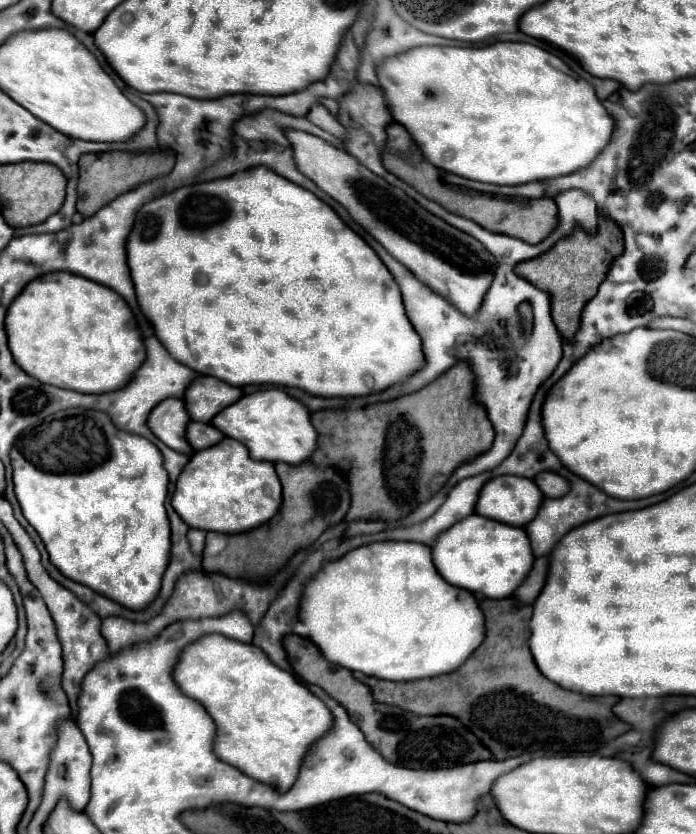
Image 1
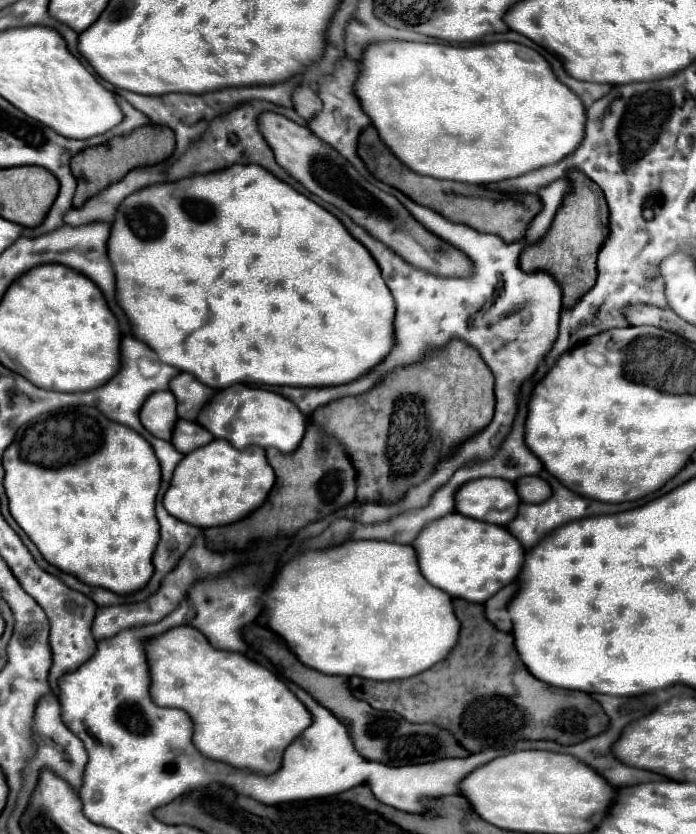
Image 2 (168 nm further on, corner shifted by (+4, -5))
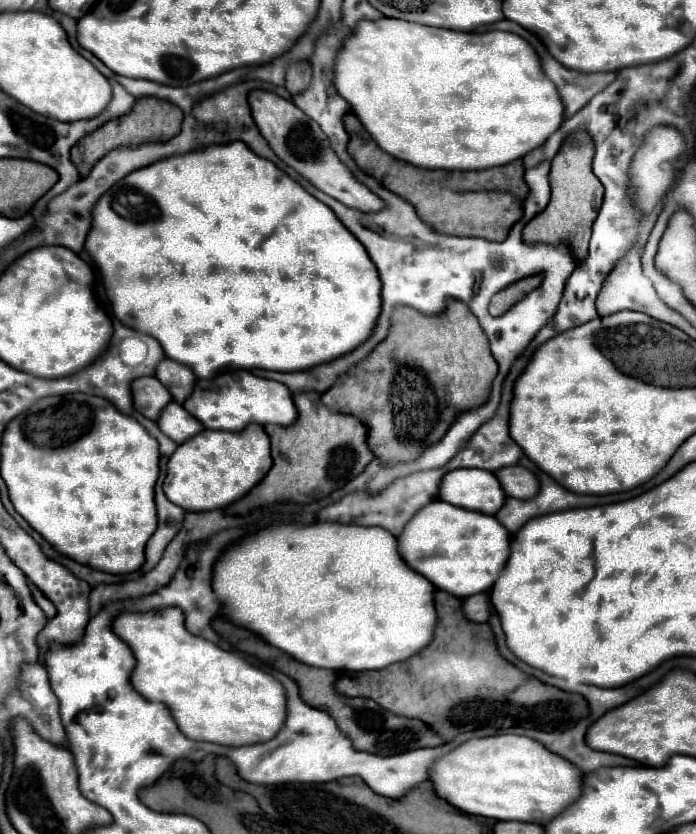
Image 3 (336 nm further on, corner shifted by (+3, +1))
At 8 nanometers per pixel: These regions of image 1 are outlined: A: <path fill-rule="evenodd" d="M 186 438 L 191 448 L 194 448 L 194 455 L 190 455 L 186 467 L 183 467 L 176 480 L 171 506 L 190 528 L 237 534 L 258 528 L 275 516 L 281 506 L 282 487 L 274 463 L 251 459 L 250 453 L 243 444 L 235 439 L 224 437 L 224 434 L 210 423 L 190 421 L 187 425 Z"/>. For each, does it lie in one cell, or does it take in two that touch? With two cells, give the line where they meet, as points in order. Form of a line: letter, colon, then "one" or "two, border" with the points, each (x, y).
A: two, border (224, 437), (213, 446), (194, 451)

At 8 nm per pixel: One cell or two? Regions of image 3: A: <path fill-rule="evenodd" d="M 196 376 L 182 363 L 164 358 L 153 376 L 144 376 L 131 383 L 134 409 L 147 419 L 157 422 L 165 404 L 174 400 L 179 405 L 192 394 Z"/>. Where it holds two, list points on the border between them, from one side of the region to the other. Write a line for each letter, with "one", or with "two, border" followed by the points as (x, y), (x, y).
A: two, border (152, 376), (155, 376), (163, 384), (172, 399)

